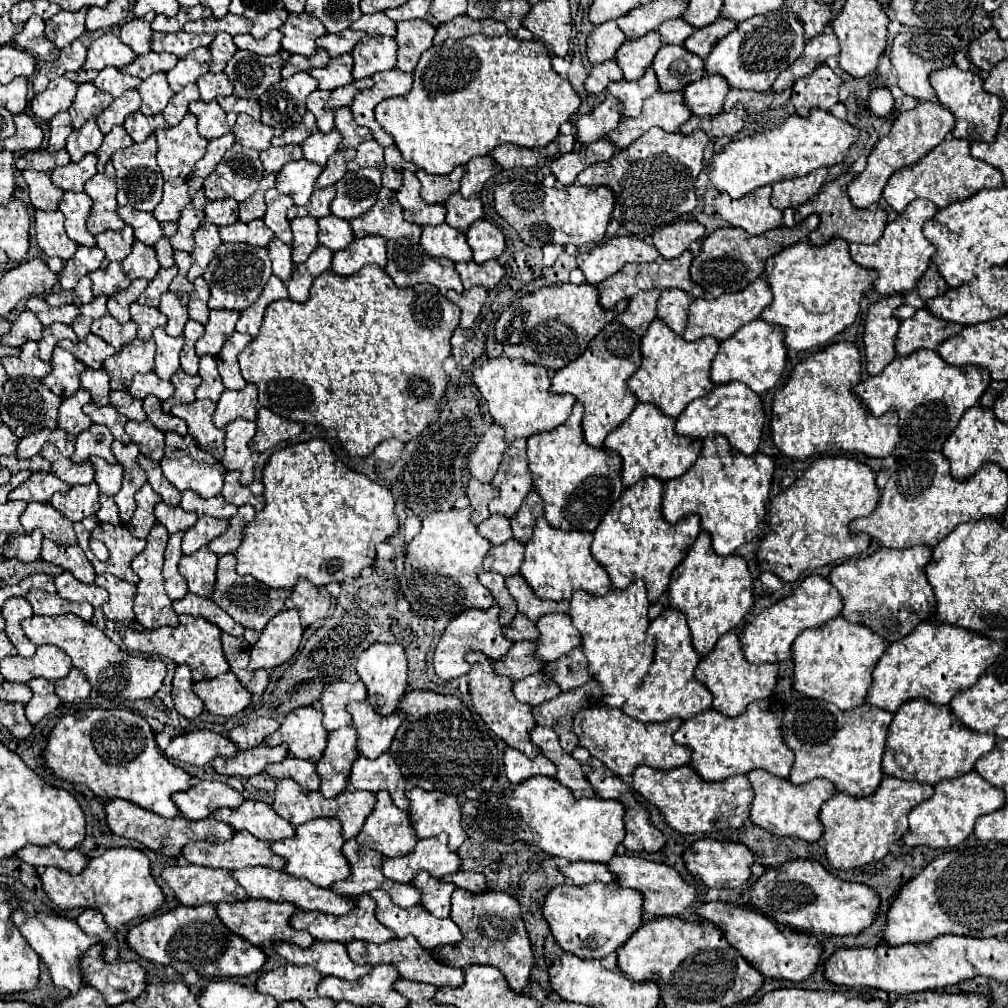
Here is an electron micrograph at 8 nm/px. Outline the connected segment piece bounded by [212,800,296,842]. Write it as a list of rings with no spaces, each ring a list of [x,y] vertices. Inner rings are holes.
[[[246,800],[238,808],[218,808],[212,816],[214,816],[214,820],[220,820],[220,822],[232,826],[232,830],[236,830],[236,832],[246,830],[266,842],[284,840],[284,838],[290,838],[296,834],[296,828],[290,822],[286,822],[284,818],[280,818],[272,810],[272,806],[264,804],[264,802]]]

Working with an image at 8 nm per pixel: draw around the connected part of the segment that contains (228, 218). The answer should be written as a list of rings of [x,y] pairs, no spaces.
[[[234,198],[208,202],[204,208],[204,224],[226,226],[238,222],[238,202]]]

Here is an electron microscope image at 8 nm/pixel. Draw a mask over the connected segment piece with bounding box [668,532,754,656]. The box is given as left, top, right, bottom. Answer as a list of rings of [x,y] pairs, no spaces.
[[[700,532],[686,558],[672,572],[668,584],[668,602],[670,608],[680,610],[686,616],[688,628],[692,632],[692,646],[700,656],[706,656],[714,648],[718,636],[742,624],[744,616],[754,604],[752,576],[748,572],[746,560],[736,554],[718,556],[712,550],[708,532]]]

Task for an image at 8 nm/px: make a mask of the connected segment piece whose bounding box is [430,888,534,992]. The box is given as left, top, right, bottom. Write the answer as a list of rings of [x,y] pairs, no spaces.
[[[454,890],[450,918],[462,932],[462,940],[458,944],[446,944],[434,948],[430,954],[448,966],[466,970],[472,964],[486,964],[502,970],[510,990],[522,992],[528,984],[528,974],[534,964],[532,948],[528,942],[528,932],[520,918],[518,900],[514,900],[506,892],[482,892],[470,894],[468,890]]]

